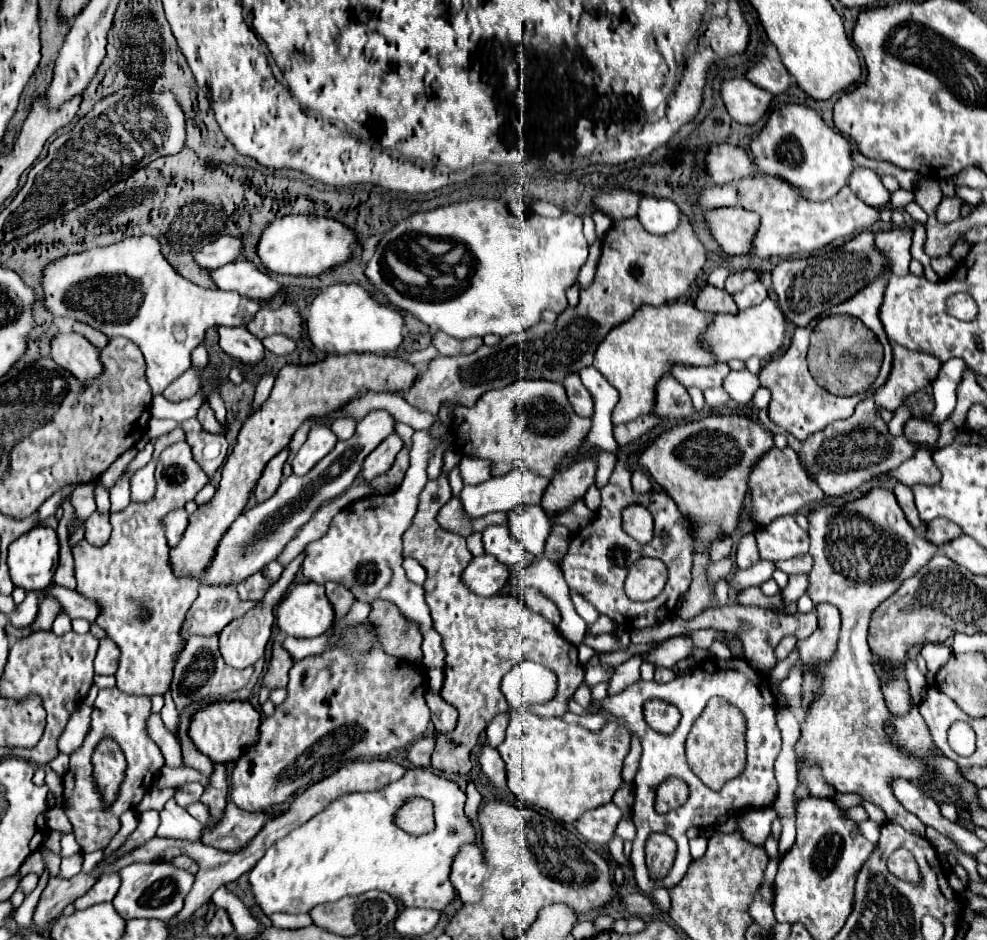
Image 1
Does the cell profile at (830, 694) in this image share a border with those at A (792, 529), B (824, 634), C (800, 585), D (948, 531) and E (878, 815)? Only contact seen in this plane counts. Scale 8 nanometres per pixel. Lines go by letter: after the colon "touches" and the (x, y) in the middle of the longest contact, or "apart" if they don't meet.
A: touches (808, 542)
B: touches (839, 631)
C: touches (808, 582)
D: touches (929, 540)
E: touches (877, 806)

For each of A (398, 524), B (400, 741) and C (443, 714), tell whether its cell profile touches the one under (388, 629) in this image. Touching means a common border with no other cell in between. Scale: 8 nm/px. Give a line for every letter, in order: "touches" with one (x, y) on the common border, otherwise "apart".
A: touches (407, 618)
B: touches (395, 656)
C: apart

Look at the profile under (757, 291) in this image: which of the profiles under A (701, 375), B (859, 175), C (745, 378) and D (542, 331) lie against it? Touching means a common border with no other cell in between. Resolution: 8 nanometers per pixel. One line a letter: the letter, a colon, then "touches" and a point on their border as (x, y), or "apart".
A: apart
B: apart
C: apart
D: apart

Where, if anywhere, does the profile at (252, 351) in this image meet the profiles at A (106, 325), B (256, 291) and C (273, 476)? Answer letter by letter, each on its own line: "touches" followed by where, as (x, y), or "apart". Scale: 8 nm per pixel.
A: touches (232, 326)
B: apart
C: apart

